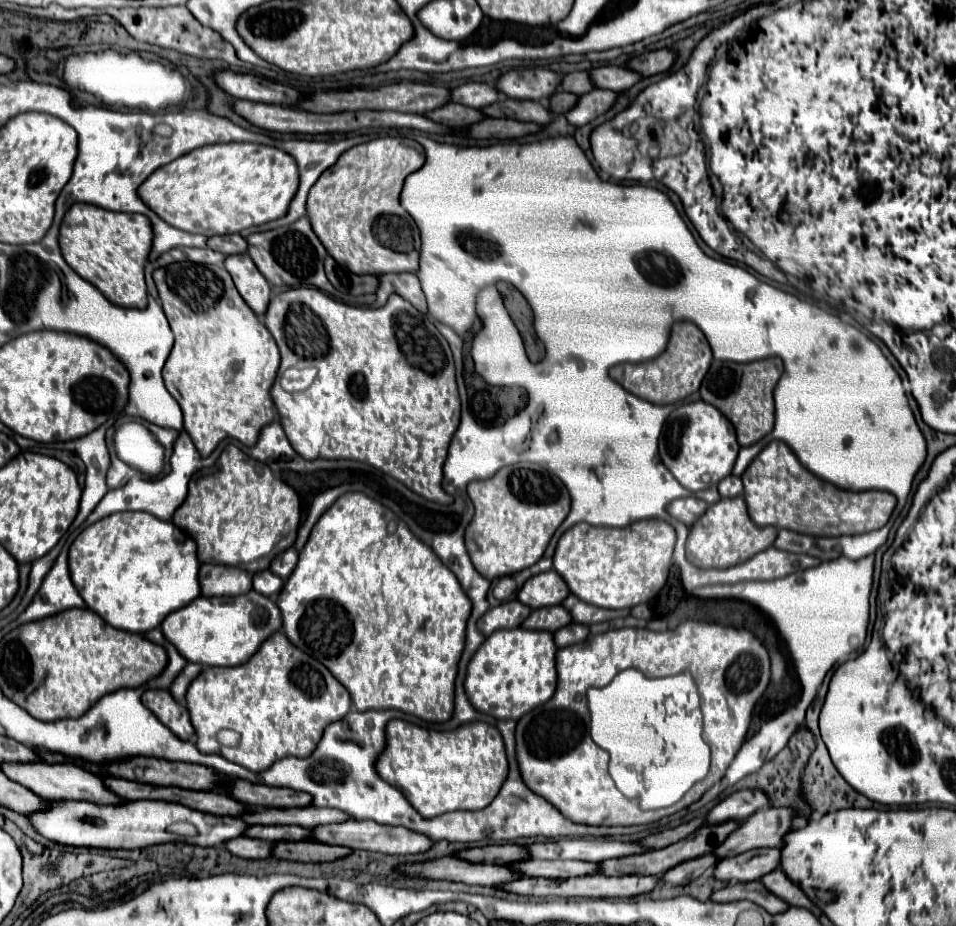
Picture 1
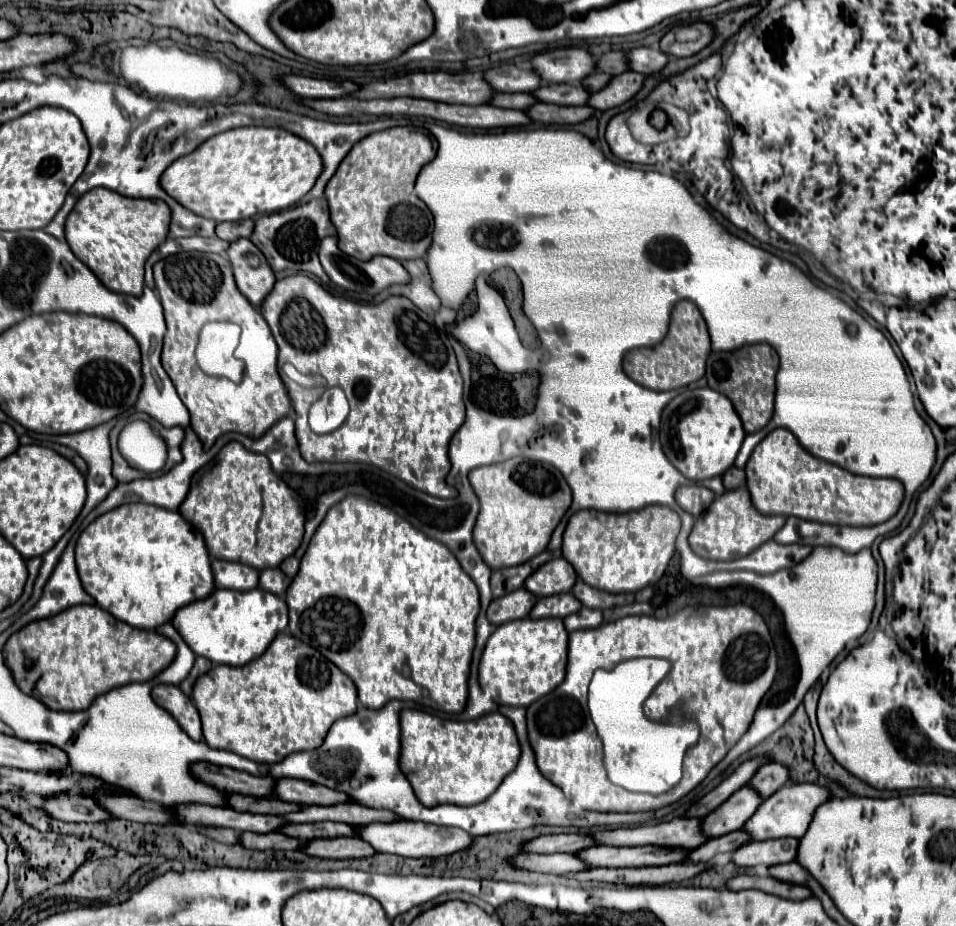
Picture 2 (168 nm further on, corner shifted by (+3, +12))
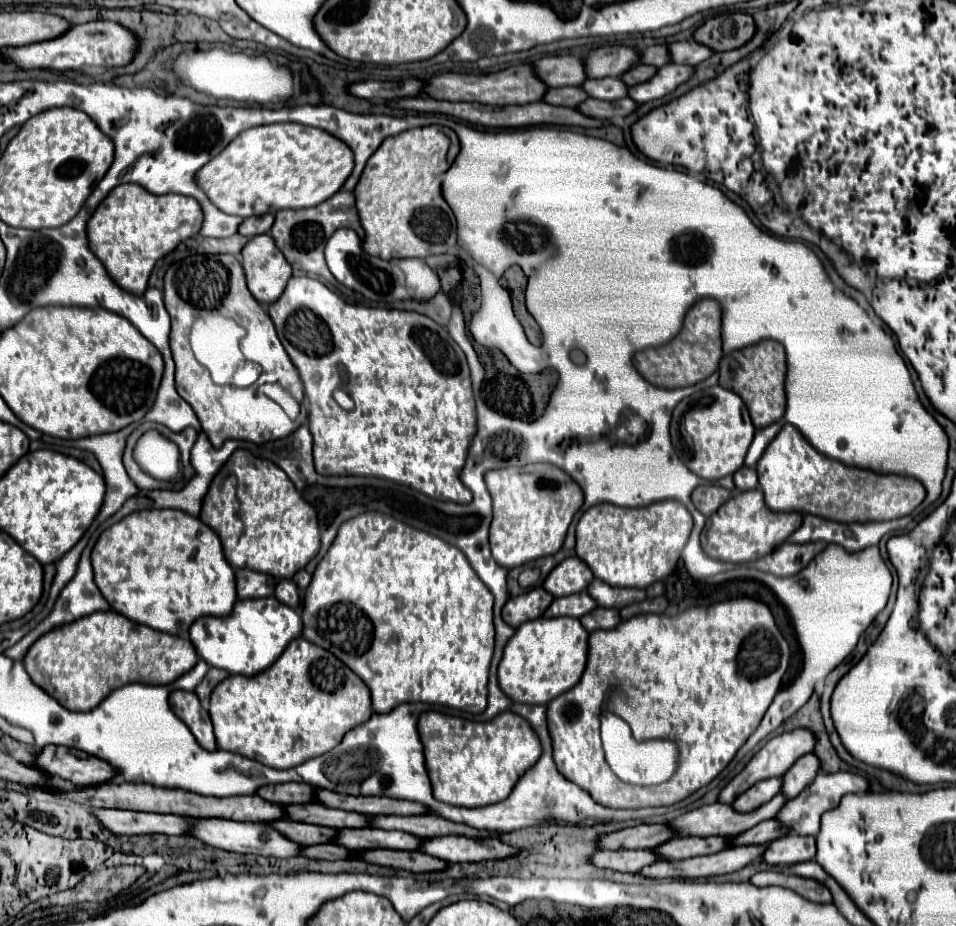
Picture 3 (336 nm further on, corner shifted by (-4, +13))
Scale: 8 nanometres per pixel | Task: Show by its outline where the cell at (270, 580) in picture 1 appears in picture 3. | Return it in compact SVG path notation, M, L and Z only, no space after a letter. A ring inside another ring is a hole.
M281 580L277 584L277 588L275 588L275 596L283 604L289 604L293 608L299 608L301 606L301 592L299 592L299 588L291 580Z

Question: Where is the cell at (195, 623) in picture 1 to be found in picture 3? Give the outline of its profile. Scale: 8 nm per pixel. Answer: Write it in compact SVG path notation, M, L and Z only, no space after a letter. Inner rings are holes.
M275 596L237 600L231 614L197 618L189 628L189 636L197 654L209 666L223 668L229 674L243 676L263 672L299 634L301 634L299 614L291 606L279 602Z

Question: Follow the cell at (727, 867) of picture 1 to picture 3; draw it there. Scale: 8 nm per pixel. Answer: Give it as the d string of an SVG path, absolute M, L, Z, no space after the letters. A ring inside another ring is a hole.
M787 834L783 838L773 840L767 844L763 852L763 862L771 866L789 866L799 864L815 858L815 838L813 836L799 836L799 834Z

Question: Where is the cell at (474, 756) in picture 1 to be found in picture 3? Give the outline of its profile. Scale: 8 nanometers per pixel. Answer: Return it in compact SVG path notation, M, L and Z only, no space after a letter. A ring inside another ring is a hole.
M429 710L419 716L417 730L425 748L425 766L433 786L433 796L445 804L475 808L475 806L485 806L485 804L495 804L505 800L511 794L517 780L523 776L523 772L529 766L533 766L541 756L539 738L529 726L529 722L509 710L501 712L489 722L471 722L471 720Z

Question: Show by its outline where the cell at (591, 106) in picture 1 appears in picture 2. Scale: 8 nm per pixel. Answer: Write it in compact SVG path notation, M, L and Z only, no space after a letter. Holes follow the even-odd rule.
M628 71L628 73L622 73L618 77L614 77L608 87L604 87L602 91L594 93L588 101L590 107L598 107L600 111L606 111L606 109L612 109L612 107L618 107L626 101L630 101L644 85L646 81L646 75L640 75L636 71Z

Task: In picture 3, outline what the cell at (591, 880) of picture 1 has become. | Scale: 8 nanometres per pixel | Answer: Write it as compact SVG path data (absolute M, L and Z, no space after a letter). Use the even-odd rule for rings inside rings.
M733 846L725 848L717 854L689 858L689 860L671 860L671 862L655 862L653 866L641 868L637 874L651 880L663 878L707 878L721 876L741 870L753 858L763 854L765 846Z

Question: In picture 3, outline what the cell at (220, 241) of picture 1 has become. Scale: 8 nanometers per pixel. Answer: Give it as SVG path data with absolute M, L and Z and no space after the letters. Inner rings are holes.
M263 214L263 216L245 218L245 220L241 222L241 226L239 226L239 234L241 234L241 236L247 236L247 238L265 234L265 232L269 232L269 228L273 226L273 220L275 220L273 214Z

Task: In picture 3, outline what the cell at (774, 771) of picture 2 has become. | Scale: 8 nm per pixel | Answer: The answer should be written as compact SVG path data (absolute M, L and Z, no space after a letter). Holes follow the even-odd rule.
M805 754L801 756L785 774L783 774L783 786L781 786L781 794L785 798L795 798L803 786L807 786L807 782L811 782L811 778L815 778L815 774L819 772L819 760L815 760L813 754Z

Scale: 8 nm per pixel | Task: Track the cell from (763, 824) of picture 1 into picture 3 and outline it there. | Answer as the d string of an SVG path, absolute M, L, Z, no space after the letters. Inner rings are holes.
M819 772L815 776L815 780L811 784L805 786L805 790L785 802L785 806L777 812L775 820L791 830L795 830L795 834L801 834L801 836L815 836L819 832L819 820L821 820L821 814L827 812L827 810L833 810L839 806L839 800L849 794L849 792L865 792L867 790L867 780L857 776L857 774L849 774L849 772L837 772L837 774L823 774Z

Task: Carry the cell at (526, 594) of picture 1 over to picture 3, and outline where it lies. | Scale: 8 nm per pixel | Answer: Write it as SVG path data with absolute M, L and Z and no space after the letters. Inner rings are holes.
M565 558L549 572L549 576L543 582L543 588L557 598L583 592L591 584L591 580L593 572L585 562L581 562L579 558Z

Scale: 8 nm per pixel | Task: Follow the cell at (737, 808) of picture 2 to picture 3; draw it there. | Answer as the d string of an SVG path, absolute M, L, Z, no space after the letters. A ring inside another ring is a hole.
M769 778L769 780L761 780L759 784L751 786L747 792L743 792L735 802L733 802L733 810L735 812L753 812L759 806L767 804L773 796L777 796L781 790L781 778Z

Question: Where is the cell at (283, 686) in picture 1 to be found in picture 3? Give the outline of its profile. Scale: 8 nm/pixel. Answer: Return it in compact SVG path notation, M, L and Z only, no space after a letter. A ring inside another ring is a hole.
M299 636L291 640L275 664L261 674L229 676L219 682L211 692L209 714L219 748L239 752L241 756L253 758L271 768L285 770L335 748L347 730L363 724L371 716L371 698L365 682L359 680L357 674L353 674L337 656Z

